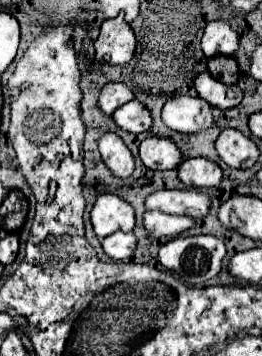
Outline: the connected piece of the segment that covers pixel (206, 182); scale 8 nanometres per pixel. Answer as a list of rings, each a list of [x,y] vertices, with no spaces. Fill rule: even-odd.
[[[190,158],[178,166],[178,178],[188,188],[214,188],[222,180],[222,168],[204,158]]]

